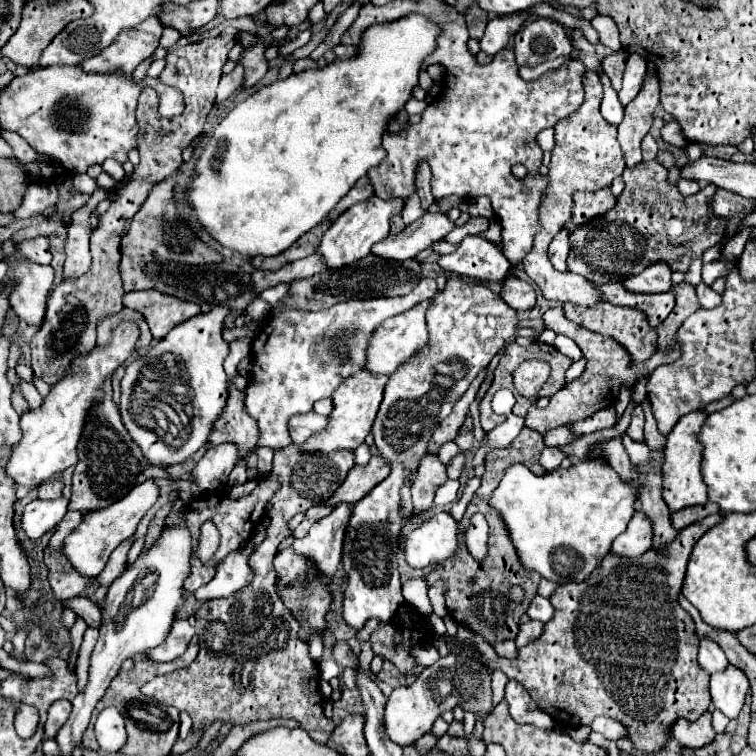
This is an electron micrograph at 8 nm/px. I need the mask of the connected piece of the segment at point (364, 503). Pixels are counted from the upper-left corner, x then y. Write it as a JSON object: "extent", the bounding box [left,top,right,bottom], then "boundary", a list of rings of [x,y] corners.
{"extent":[341,463,409,631],"boundary":[[[391,463],[391,473],[379,485],[371,489],[361,501],[355,503],[353,515],[345,533],[343,567],[349,575],[349,583],[343,593],[341,619],[351,629],[359,631],[369,617],[391,621],[403,603],[401,581],[397,569],[397,553],[401,551],[399,531],[409,521],[399,513],[399,485],[405,481],[405,469],[401,463]]]}

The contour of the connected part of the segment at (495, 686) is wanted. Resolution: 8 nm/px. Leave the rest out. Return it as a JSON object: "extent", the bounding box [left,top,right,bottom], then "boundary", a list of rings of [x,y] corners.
{"extent":[491,671,509,707],"boundary":[[[493,671],[491,675],[493,675],[491,677],[491,689],[493,689],[493,707],[495,707],[503,701],[503,691],[505,691],[505,685],[509,679],[501,671]]]}

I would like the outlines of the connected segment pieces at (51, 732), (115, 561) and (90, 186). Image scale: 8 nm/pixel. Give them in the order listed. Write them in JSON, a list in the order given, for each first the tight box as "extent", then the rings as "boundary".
[{"extent":[45,699,71,737],"boundary":[[[59,699],[49,707],[49,719],[45,723],[45,737],[55,737],[61,725],[67,721],[71,713],[71,703],[67,699]]]},{"extent":[97,539,133,585],"boundary":[[[133,539],[123,541],[123,543],[111,553],[111,557],[109,557],[109,561],[107,561],[103,573],[97,577],[101,585],[111,585],[113,579],[119,577],[119,573],[121,573],[123,567],[125,567],[125,557],[127,557],[127,551],[131,549],[131,543],[133,543]]]},{"extent":[73,175,97,193],"boundary":[[[74,175],[73,176],[73,191],[79,193],[93,193],[97,187],[95,179],[91,179],[89,175]]]}]

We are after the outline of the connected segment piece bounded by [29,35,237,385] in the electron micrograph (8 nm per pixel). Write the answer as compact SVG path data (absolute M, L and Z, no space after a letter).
M220 35L204 39L201 42L189 43L185 47L171 47L167 53L167 67L161 73L161 81L175 81L175 87L185 95L185 111L181 113L181 121L165 121L161 117L145 117L139 115L139 155L141 161L135 167L135 173L125 177L127 183L117 191L107 213L99 217L99 227L91 233L91 255L93 263L89 273L75 281L63 281L53 289L47 301L45 321L31 339L31 369L35 377L43 379L49 385L55 385L61 377L71 373L71 365L83 353L93 351L95 347L95 329L97 321L117 315L123 309L123 283L119 275L121 261L121 237L129 231L131 219L137 209L143 205L149 189L157 185L161 179L173 175L177 167L183 163L181 153L187 145L203 131L203 125L213 101L221 76L222 68L228 60L229 51L237 43L232 35Z

